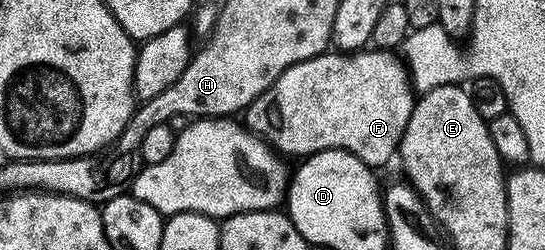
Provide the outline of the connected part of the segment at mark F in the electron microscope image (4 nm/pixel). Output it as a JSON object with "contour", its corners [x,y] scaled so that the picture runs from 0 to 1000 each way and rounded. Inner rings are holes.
{"contour":[[[694,196],[653,216],[598,212],[538,260],[501,360],[453,432],[450,492],[470,540],[501,560],[506,428],[512,528],[501,588],[514,624],[569,628],[591,604],[631,604],[683,676],[697,676],[727,648],[763,408],[763,352],[730,216]]]}

